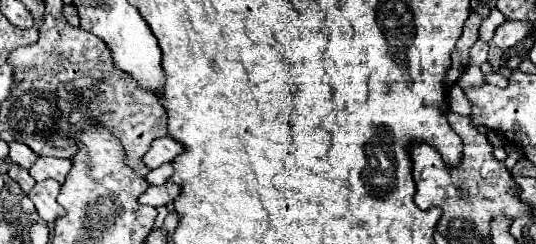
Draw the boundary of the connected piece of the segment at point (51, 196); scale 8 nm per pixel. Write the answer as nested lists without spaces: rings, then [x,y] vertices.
[[[43,181],[43,183],[37,183],[27,195],[31,197],[31,201],[35,203],[35,209],[39,213],[39,217],[47,223],[53,223],[57,217],[61,217],[65,211],[63,207],[57,203],[57,195],[59,195],[59,189],[61,189],[61,183],[57,181]]]

